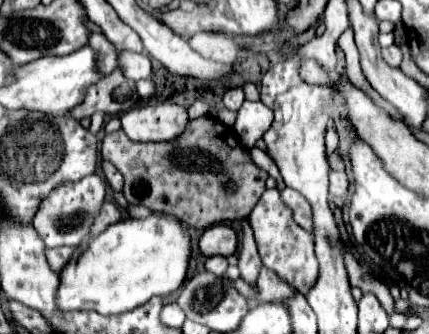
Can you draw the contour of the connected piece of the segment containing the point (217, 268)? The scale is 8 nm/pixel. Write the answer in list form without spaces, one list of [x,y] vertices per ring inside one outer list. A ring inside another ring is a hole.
[[[211,256],[211,258],[207,258],[205,268],[207,268],[209,272],[213,272],[213,274],[223,276],[223,274],[227,272],[227,258],[225,258],[225,256]]]

